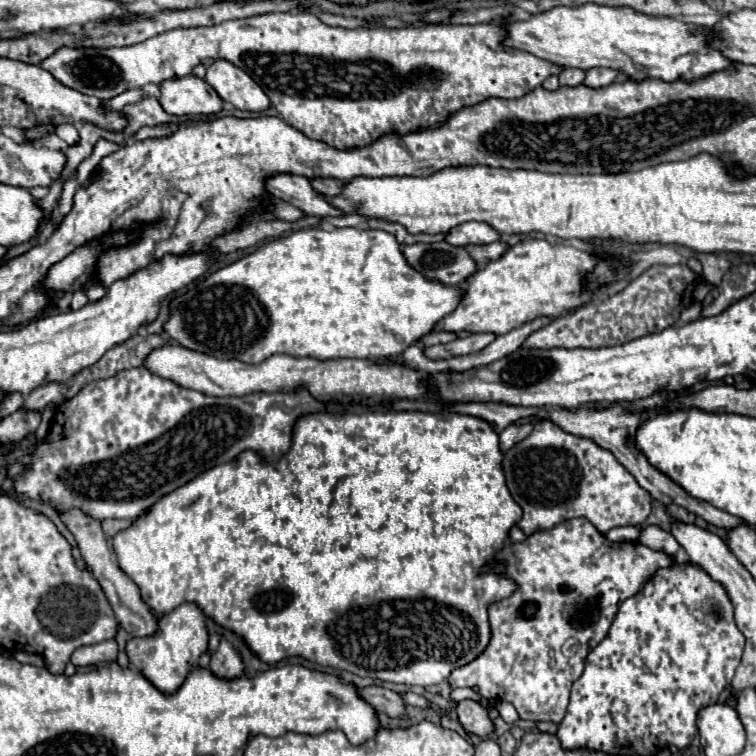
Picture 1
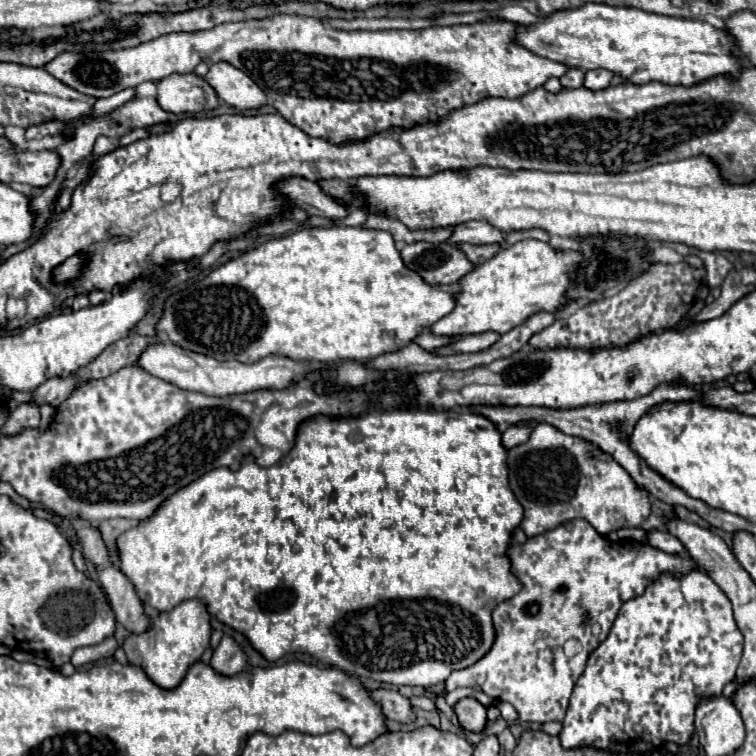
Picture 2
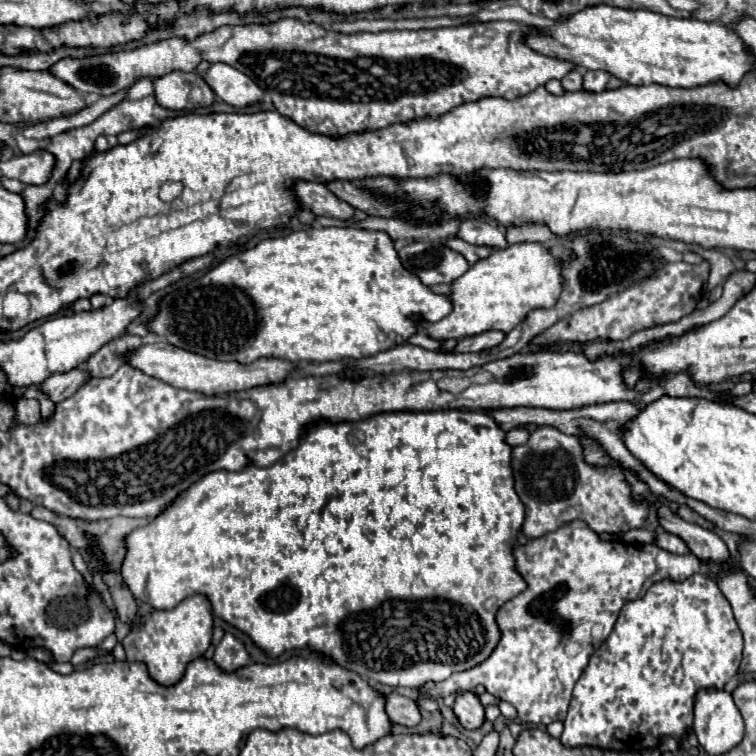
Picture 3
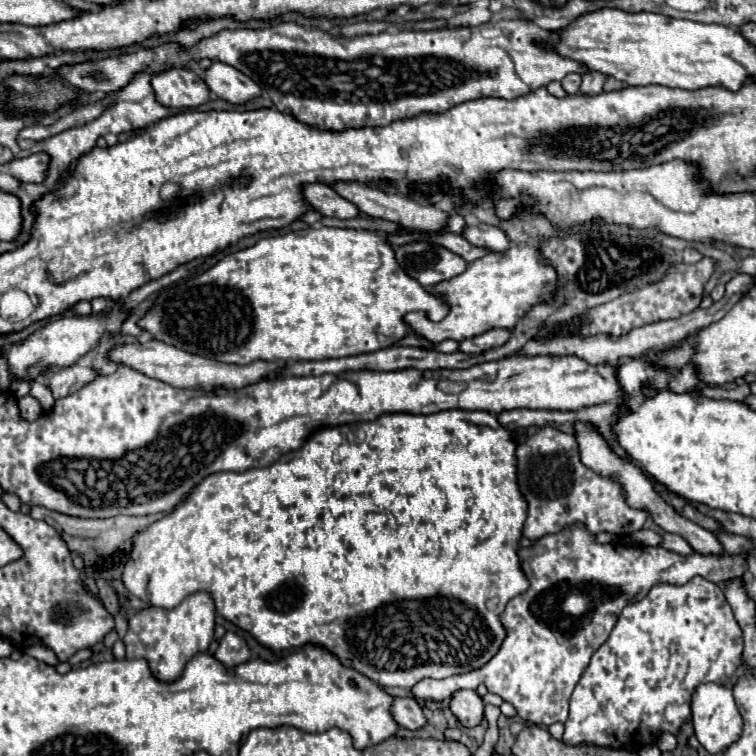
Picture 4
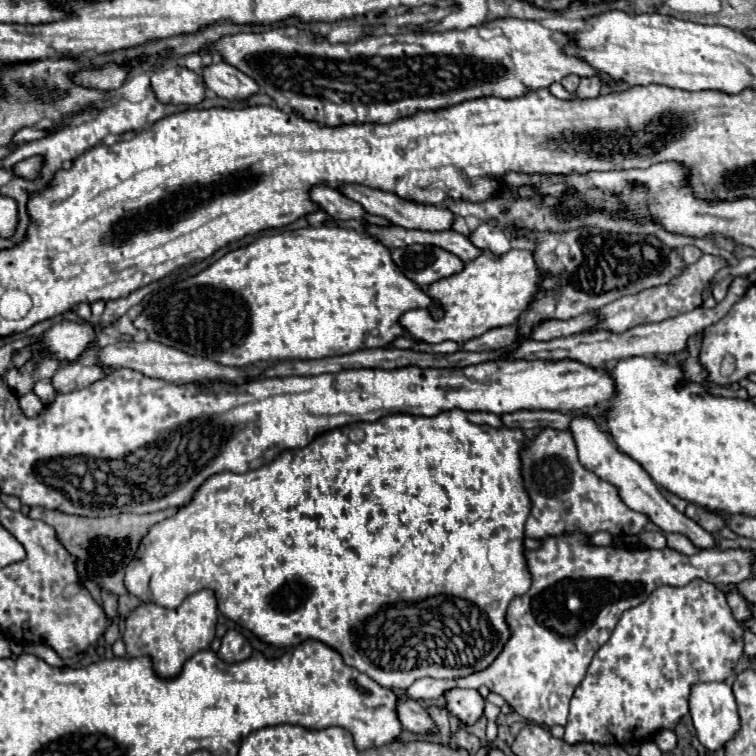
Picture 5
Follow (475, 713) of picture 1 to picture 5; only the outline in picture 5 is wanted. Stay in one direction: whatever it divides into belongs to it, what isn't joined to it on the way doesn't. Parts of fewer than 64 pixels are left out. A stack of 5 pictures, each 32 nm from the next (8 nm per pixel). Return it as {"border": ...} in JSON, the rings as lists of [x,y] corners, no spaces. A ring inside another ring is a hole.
{"border":[[[450,688],[448,692],[444,692],[444,706],[464,724],[474,724],[484,712],[482,696],[478,694],[478,690],[470,688]]]}

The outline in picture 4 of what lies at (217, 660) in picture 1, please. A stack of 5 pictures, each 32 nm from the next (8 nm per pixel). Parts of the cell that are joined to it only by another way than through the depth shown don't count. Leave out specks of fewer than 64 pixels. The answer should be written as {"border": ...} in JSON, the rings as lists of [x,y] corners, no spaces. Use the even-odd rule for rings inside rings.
{"border":[[[226,632],[224,638],[220,640],[220,646],[214,654],[224,666],[232,668],[236,664],[248,662],[250,660],[250,648],[246,644],[246,640],[242,636],[238,636],[236,632]]]}

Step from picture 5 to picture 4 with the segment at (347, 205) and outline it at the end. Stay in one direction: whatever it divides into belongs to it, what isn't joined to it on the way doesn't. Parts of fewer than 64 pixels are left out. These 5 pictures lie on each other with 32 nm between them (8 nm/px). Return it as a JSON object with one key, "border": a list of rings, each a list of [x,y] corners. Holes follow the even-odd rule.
{"border":[[[308,184],[304,188],[304,196],[310,202],[310,206],[318,210],[322,216],[336,216],[342,220],[360,216],[360,208],[356,208],[356,204],[344,200],[336,190],[332,190],[326,184]]]}

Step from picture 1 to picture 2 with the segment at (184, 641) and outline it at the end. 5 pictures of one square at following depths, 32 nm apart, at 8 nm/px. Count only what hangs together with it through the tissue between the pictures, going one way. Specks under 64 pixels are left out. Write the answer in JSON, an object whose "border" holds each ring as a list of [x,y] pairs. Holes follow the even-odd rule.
{"border":[[[198,598],[180,602],[170,612],[160,612],[150,620],[150,628],[142,634],[130,634],[124,640],[124,652],[130,664],[138,664],[146,670],[148,678],[160,688],[174,688],[186,676],[190,664],[200,660],[204,650],[210,646],[210,612],[206,604]]]}

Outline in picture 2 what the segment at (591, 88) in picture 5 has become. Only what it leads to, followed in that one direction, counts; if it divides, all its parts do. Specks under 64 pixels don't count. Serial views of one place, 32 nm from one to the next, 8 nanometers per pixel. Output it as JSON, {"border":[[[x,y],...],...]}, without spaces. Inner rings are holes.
{"border":[[[588,70],[586,72],[586,78],[584,78],[584,88],[588,88],[588,90],[604,90],[608,84],[610,84],[610,80],[612,80],[612,72],[608,72],[608,70]]]}

